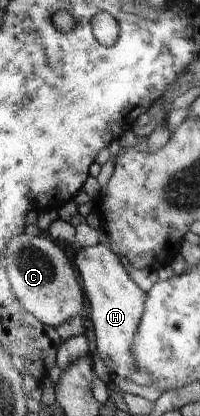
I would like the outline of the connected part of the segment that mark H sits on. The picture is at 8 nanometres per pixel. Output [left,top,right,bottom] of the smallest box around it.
[75,244,149,379]

